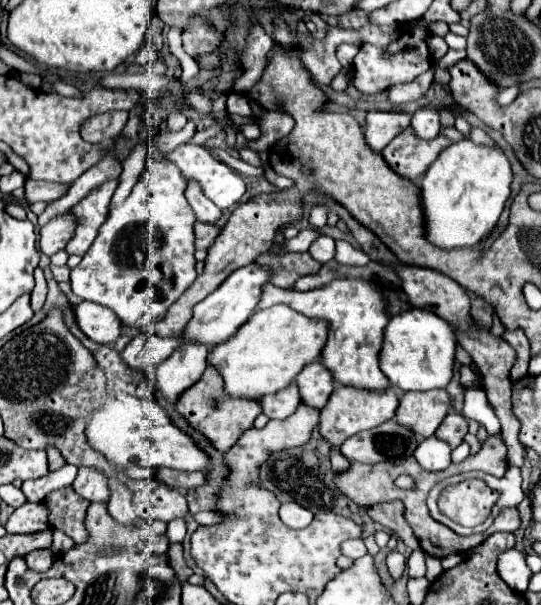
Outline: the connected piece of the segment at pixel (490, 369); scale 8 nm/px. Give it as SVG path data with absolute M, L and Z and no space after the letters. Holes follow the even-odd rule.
M474 324L470 332L456 332L458 334L458 342L460 346L474 358L474 362L478 364L480 372L484 374L484 384L486 384L486 396L488 396L488 402L492 404L494 408L494 414L498 416L500 424L502 424L502 438L504 438L504 444L508 448L508 460L512 466L516 468L522 468L524 464L524 446L520 446L520 440L518 440L518 432L520 432L520 422L518 418L512 414L512 406L510 406L510 368L514 366L516 362L516 352L512 346L508 346L508 342L504 342L502 338L494 338L490 332L486 330L480 330L478 324ZM472 330L474 330L474 336L472 336Z

